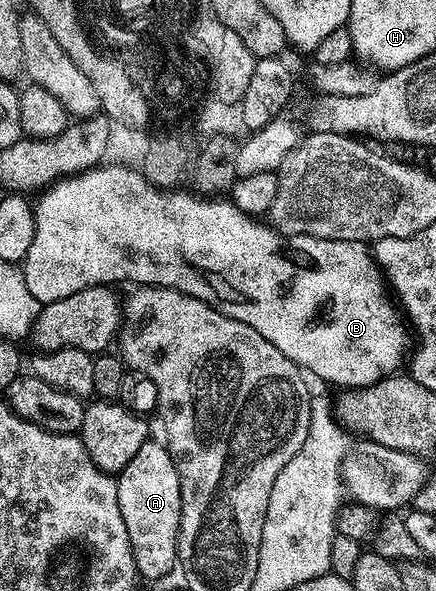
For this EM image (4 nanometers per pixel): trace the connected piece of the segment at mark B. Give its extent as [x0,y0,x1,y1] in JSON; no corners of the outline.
[21,164,403,388]

